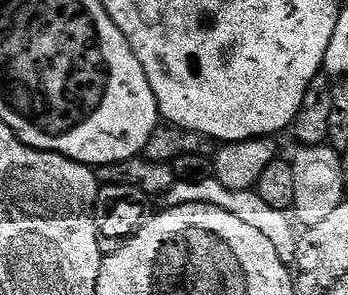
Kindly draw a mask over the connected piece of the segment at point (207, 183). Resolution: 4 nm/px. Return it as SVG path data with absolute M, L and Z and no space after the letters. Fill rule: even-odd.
M208 175L202 177L200 181L176 180L175 186L168 193L163 194L161 201L167 207L172 205L212 205L213 207L221 207L221 211L229 211L229 215L237 215L237 219L249 223L249 227L261 231L261 235L265 235L265 239L269 239L269 243L273 243L277 255L281 255L283 261L289 263L293 259L297 238L296 222L287 213L269 207L269 203L265 203L265 199L261 199L259 193L249 189L233 191L229 187L223 186L215 176Z

